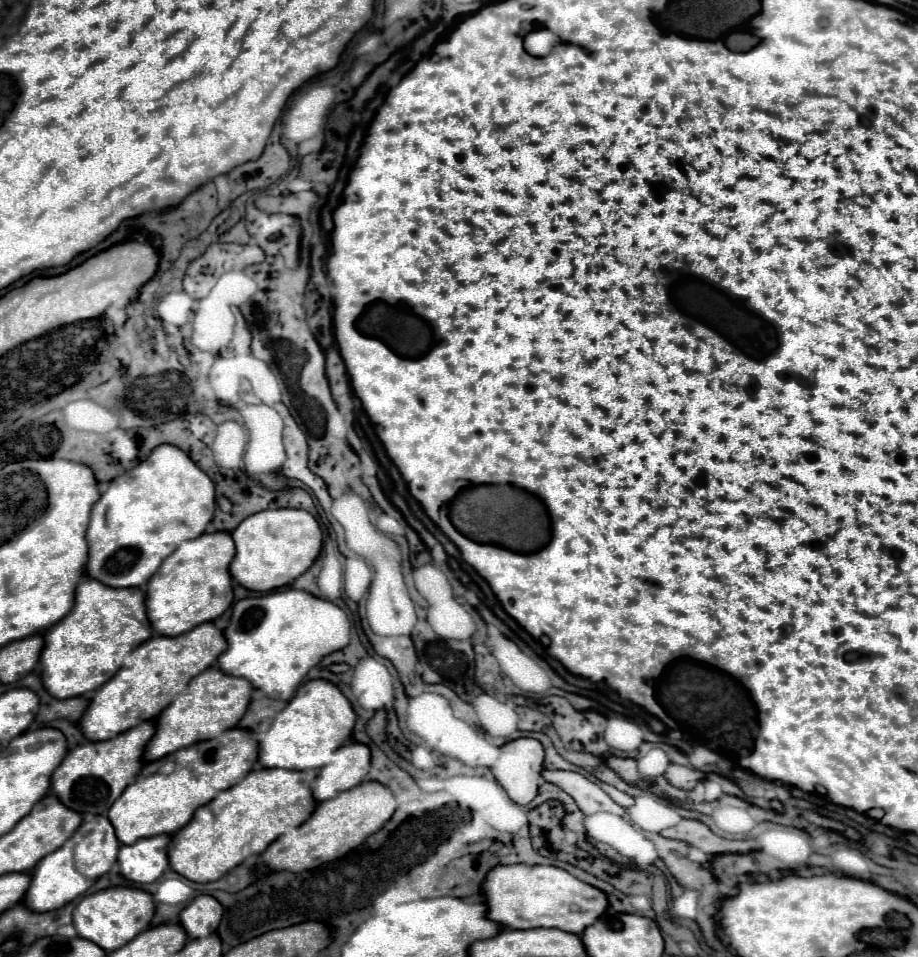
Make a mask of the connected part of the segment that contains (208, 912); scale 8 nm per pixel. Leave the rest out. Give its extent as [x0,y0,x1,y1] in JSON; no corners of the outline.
[181,895,223,939]

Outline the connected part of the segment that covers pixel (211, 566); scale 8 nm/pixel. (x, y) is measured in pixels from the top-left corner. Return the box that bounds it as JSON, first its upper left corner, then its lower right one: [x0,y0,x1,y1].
[145,531,235,635]

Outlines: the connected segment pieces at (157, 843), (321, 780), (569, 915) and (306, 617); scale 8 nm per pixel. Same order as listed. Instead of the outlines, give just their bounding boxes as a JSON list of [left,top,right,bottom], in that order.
[[117,835,171,885],[313,743,371,801],[483,865,609,935],[219,589,349,701]]

